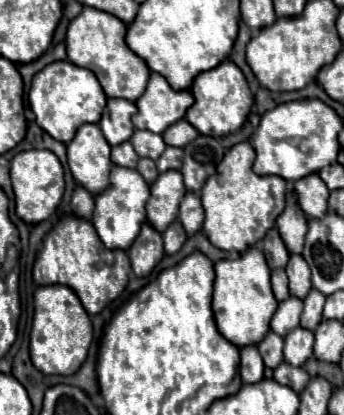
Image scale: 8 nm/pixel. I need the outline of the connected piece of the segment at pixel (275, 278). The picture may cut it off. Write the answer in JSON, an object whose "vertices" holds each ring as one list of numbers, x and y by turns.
{"vertices":[[280,268,280,270,274,270,272,272,272,290,274,290,274,296,278,302,282,302,282,298,288,298,288,278,286,278,286,272]]}

